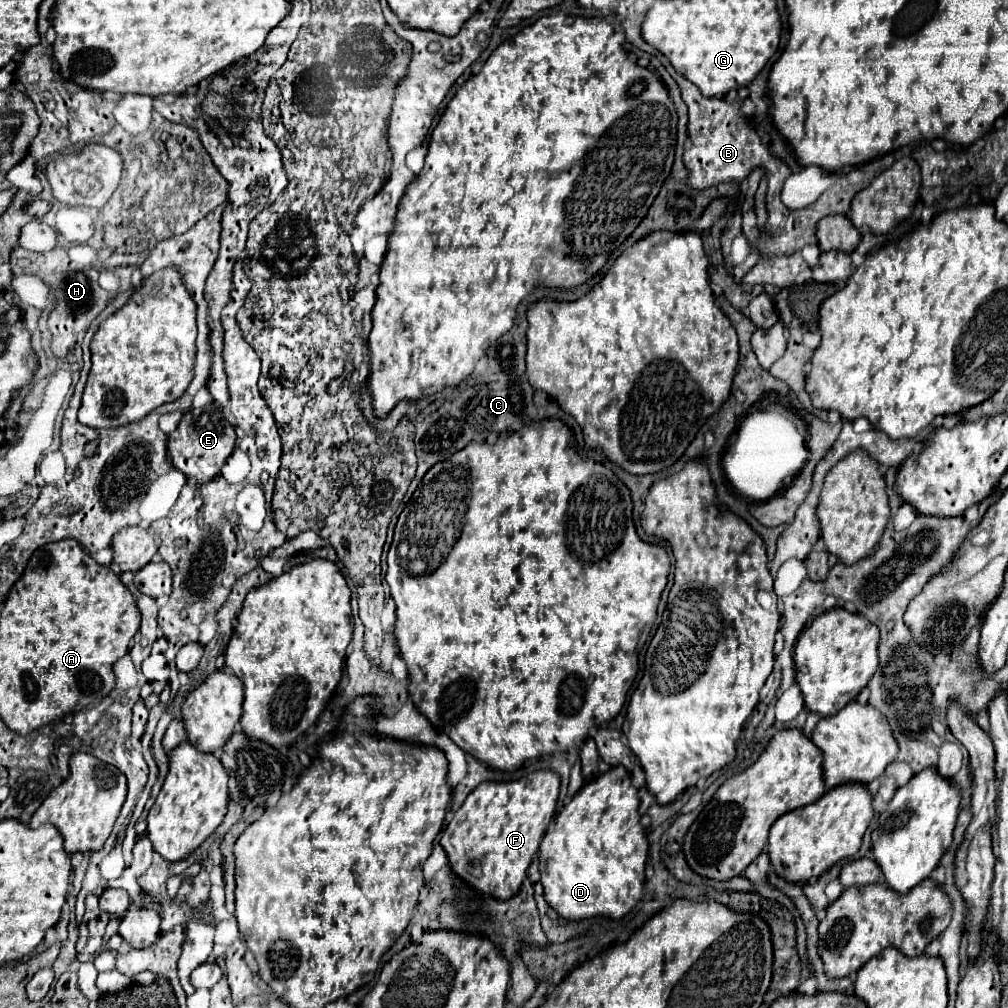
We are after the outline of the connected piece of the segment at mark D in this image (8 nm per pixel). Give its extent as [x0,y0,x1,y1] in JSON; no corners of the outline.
[540,767,648,919]

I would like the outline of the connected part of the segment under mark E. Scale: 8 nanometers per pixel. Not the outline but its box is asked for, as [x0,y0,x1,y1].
[168,403,236,483]

